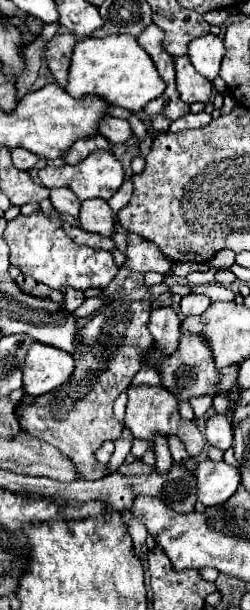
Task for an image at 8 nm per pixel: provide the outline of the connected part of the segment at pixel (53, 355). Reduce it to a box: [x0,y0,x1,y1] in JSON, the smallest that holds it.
[23,342,73,396]

